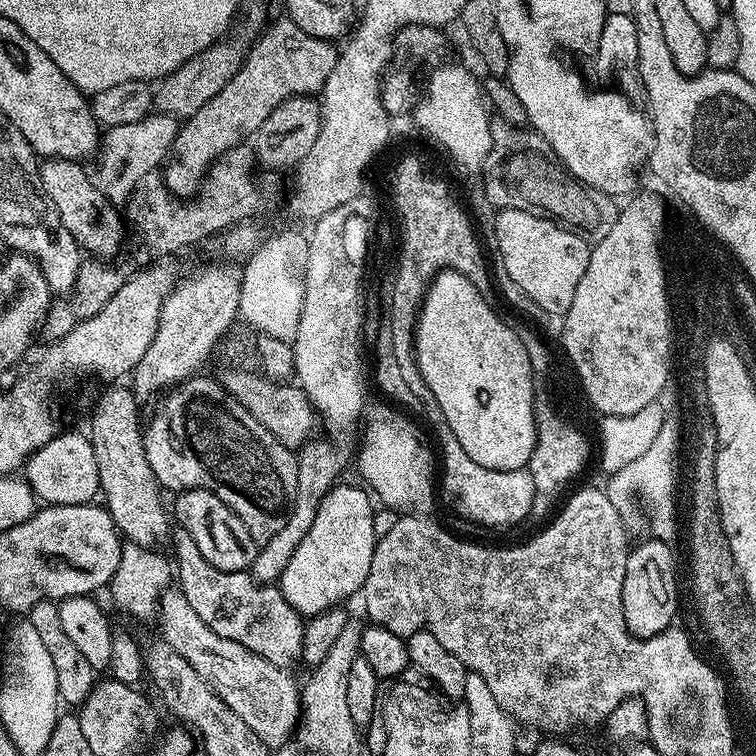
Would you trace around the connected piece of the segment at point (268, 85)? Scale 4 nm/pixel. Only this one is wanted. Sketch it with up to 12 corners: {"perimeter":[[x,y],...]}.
{"perimeter":[[274,21],[181,123],[162,168],[195,196],[216,157],[288,99],[319,93],[331,40]]}

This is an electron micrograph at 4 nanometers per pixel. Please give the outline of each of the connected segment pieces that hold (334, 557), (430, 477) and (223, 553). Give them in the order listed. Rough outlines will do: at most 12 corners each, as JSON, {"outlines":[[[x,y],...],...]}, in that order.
{"outlines":[[[337,483],[278,581],[305,618],[367,585],[373,497]],[[363,400],[365,485],[397,515],[429,517],[432,454],[410,416]],[[208,490],[172,505],[202,558],[218,570],[251,569],[249,528]]]}

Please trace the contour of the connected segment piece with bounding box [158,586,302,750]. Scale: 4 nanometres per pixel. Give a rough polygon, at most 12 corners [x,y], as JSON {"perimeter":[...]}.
{"perimeter":[[179,587],[159,635],[218,698],[281,748],[300,723],[298,680],[214,634]]}

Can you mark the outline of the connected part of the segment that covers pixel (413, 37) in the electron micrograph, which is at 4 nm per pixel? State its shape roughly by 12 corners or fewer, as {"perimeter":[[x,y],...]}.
{"perimeter":[[441,29],[397,32],[380,86],[389,117],[411,113],[449,59]]}

